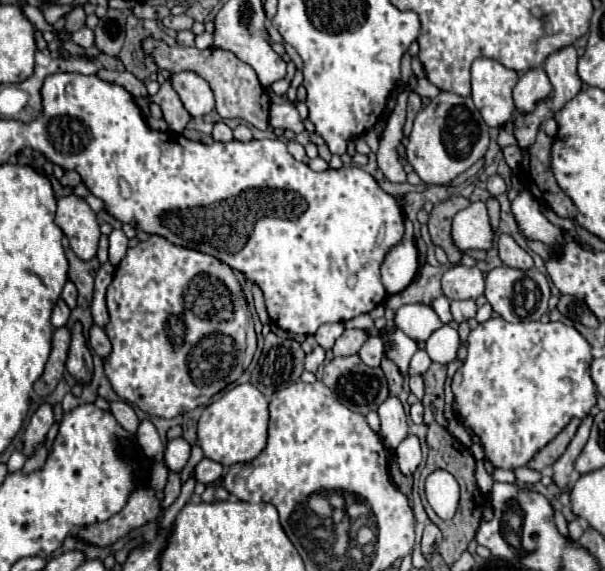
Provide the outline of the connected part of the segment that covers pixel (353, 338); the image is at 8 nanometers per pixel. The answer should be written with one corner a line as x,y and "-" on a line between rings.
345,330
343,336
335,342
333,354
335,356
351,356
351,354
357,354
365,340
367,340
367,332
365,330

